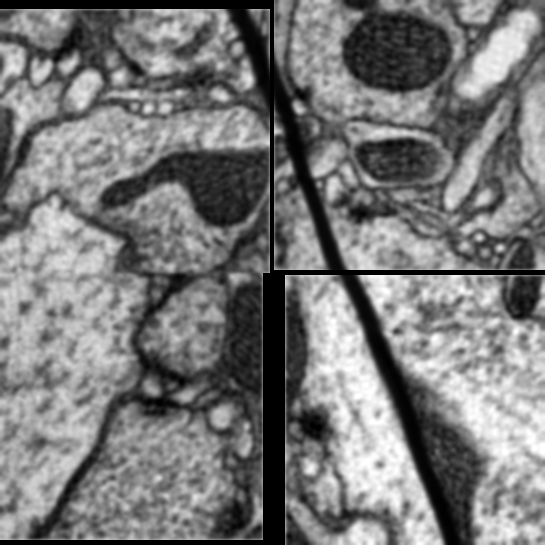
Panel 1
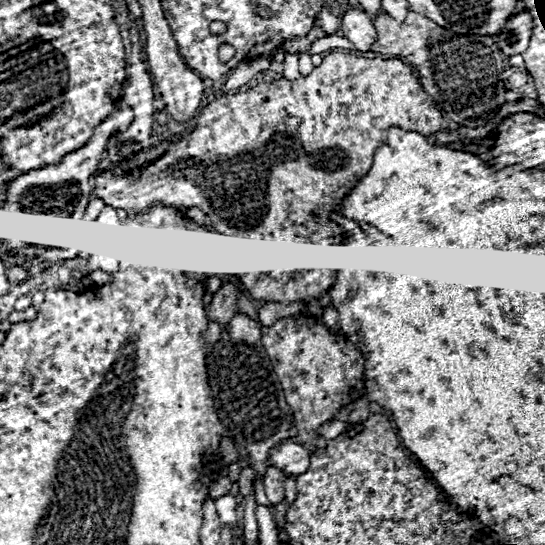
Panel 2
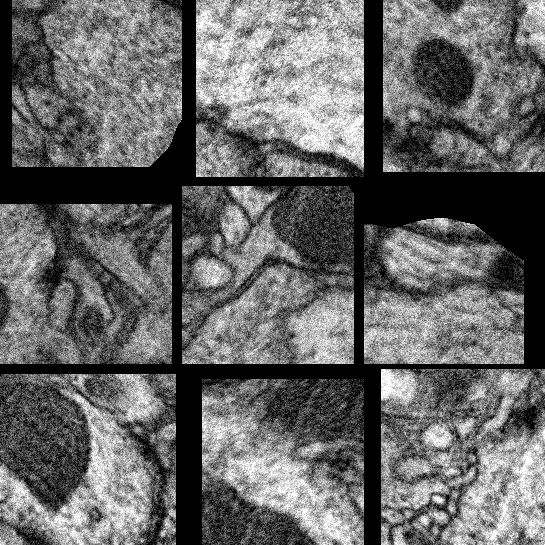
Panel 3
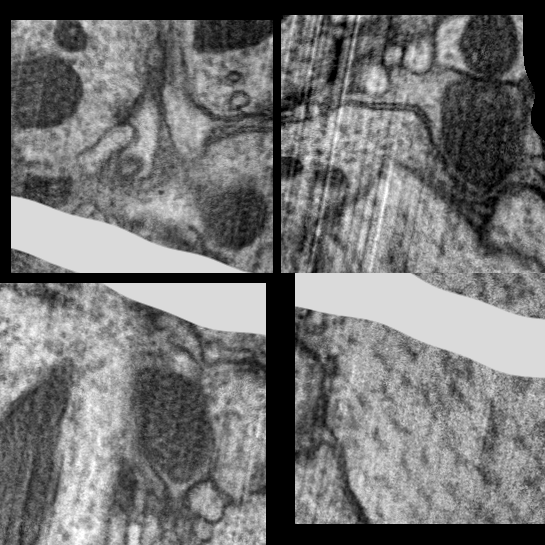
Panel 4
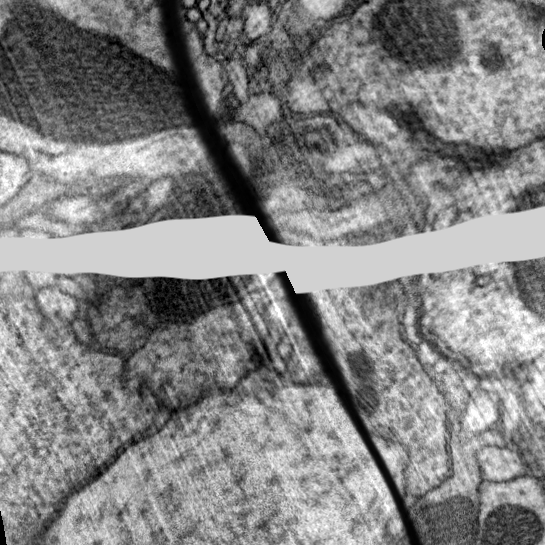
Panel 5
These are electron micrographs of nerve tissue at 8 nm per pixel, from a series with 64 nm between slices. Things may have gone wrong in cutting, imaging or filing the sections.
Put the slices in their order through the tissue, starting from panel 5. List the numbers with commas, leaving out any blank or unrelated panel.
5, 3, 4, 2, 1

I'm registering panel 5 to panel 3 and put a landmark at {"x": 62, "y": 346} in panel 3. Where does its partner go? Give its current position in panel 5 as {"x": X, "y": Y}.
{"x": 314, "y": 93}

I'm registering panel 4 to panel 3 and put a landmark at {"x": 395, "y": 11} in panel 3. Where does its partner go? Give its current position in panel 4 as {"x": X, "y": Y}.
{"x": 237, "y": 162}

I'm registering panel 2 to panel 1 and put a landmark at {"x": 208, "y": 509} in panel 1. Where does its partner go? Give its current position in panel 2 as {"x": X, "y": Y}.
{"x": 317, "y": 543}

